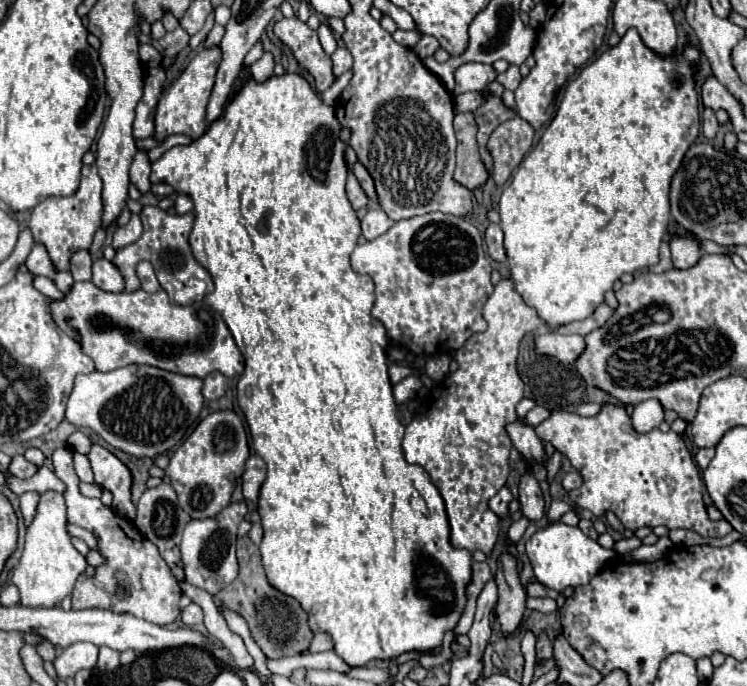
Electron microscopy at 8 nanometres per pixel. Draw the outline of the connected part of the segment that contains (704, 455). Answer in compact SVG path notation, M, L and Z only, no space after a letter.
M701 448L701 450L695 454L695 462L699 464L701 470L705 470L713 456L715 456L715 448Z

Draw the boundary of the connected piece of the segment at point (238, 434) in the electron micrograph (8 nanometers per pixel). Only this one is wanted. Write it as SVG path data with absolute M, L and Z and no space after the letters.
M217 410L203 418L193 434L173 452L165 472L171 478L181 508L193 520L205 520L229 506L237 480L245 472L245 460L249 460L249 444L241 418L233 410Z

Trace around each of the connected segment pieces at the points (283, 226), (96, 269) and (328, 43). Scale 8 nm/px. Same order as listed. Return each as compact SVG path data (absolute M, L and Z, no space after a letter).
M273 74L265 82L257 82L251 78L225 106L223 116L217 118L199 140L194 140L190 145L175 146L153 162L151 180L165 182L173 186L177 194L183 192L193 200L195 226L191 230L189 244L195 260L203 268L207 268L215 282L215 290L213 294L205 296L205 302L223 316L225 324L229 326L235 338L237 348L245 358L245 372L237 382L237 402L247 418L252 448L255 448L255 452L267 464L267 478L261 486L257 502L261 524L265 530L259 548L267 578L277 590L301 602L303 610L309 614L309 626L313 632L331 634L335 642L335 652L349 666L363 666L371 658L391 658L407 650L429 652L441 646L443 634L457 626L467 604L465 586L471 580L471 552L455 550L449 544L449 522L439 490L433 486L429 474L421 466L405 462L401 452L405 428L397 420L397 404L387 374L387 332L381 322L377 322L375 326L371 316L371 308L375 302L375 284L369 276L357 274L349 264L349 256L357 246L357 238L361 236L361 226L345 192L347 144L339 138L339 132L341 124L335 116L335 108L327 106L301 74Z
M97 258L93 262L93 280L97 288L107 292L121 292L123 290L123 276L117 266L105 258Z
M321 22L321 26L319 26L317 34L319 34L319 40L321 40L323 50L325 50L327 54L333 54L333 52L335 52L335 48L337 48L337 42L335 42L335 36L333 36L331 28L329 28L325 22Z

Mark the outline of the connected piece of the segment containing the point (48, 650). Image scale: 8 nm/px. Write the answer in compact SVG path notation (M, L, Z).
M43 638L43 642L41 644L38 644L36 646L38 654L42 657L42 659L45 661L54 662L56 651L54 646L47 640L46 638Z

